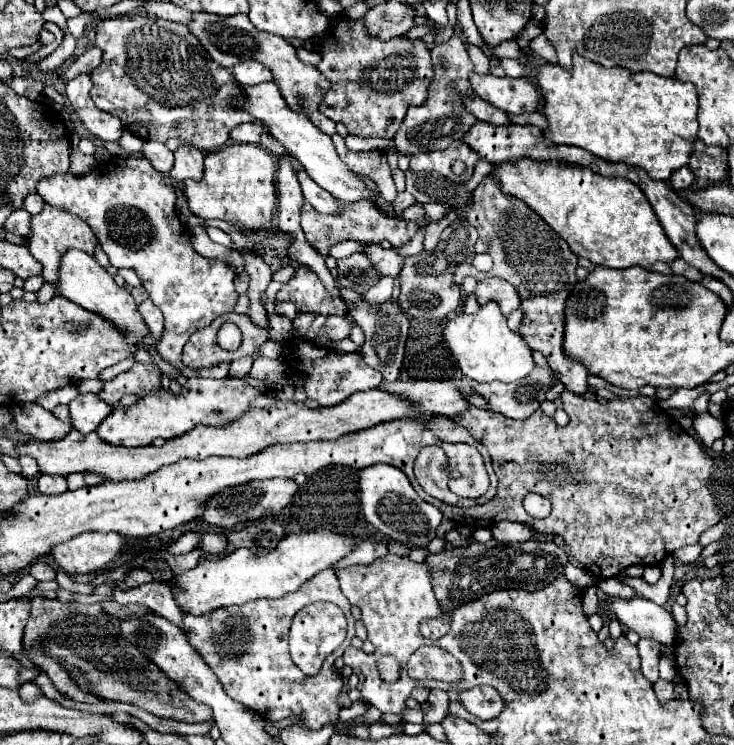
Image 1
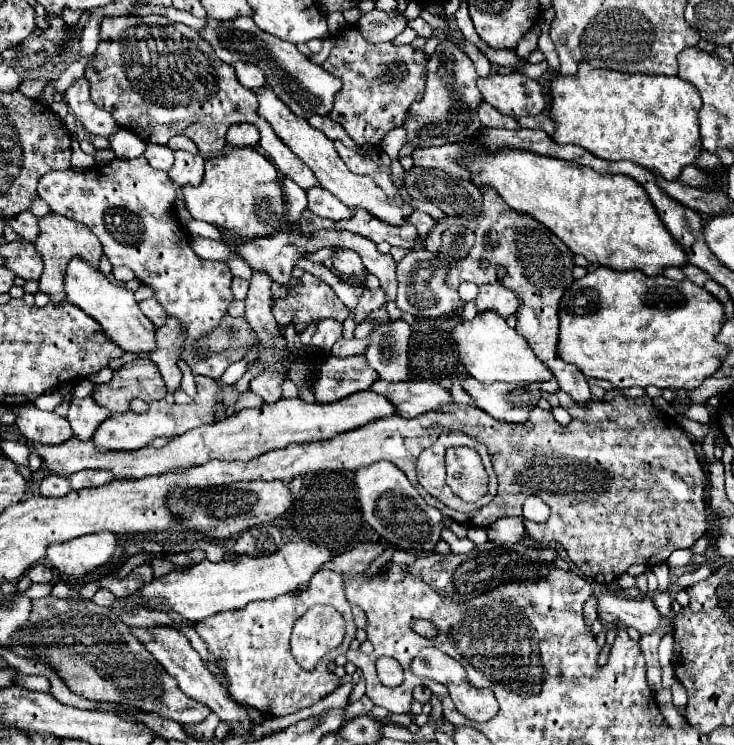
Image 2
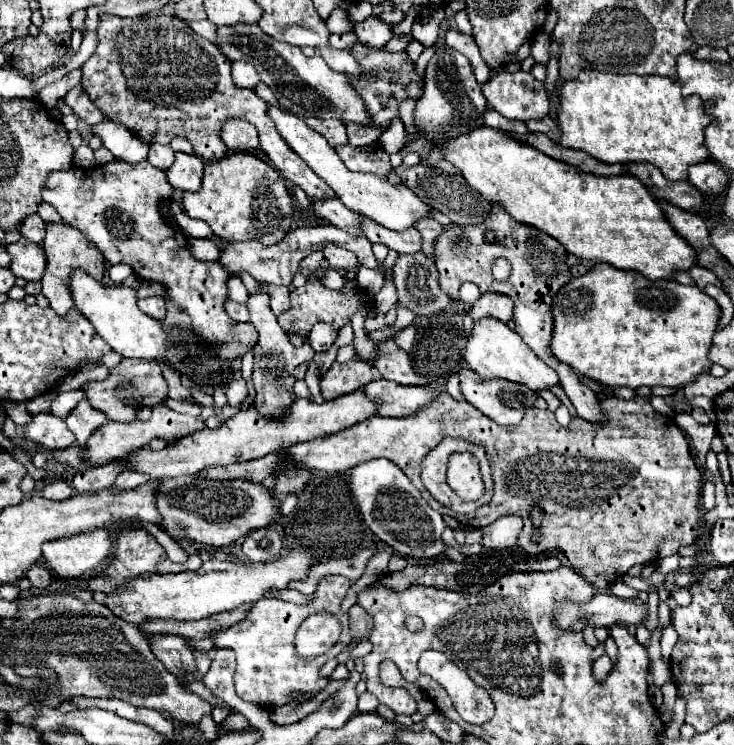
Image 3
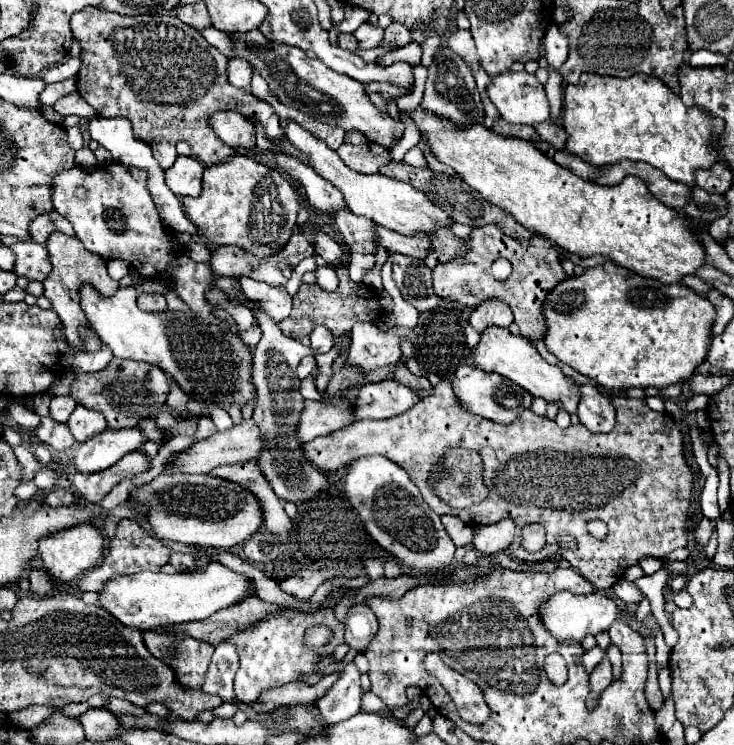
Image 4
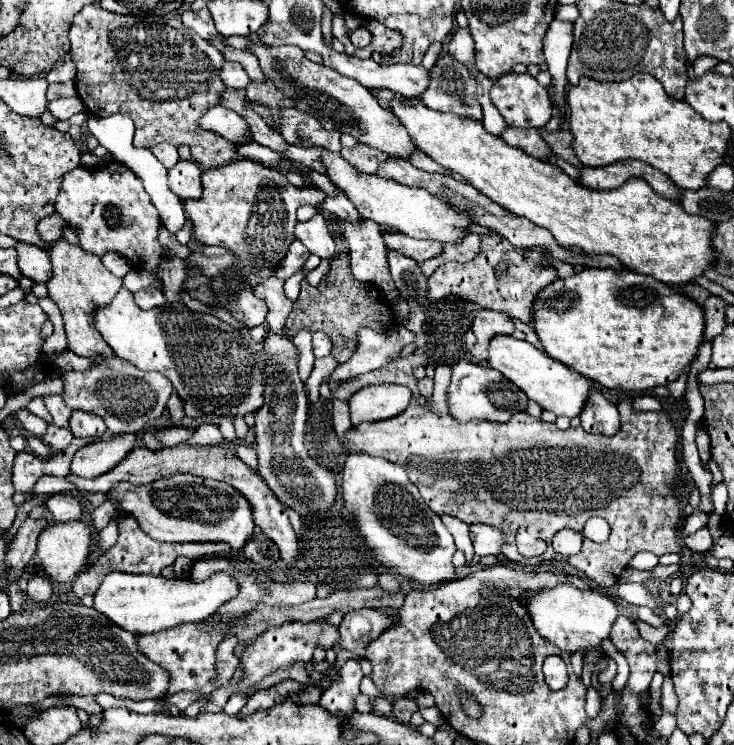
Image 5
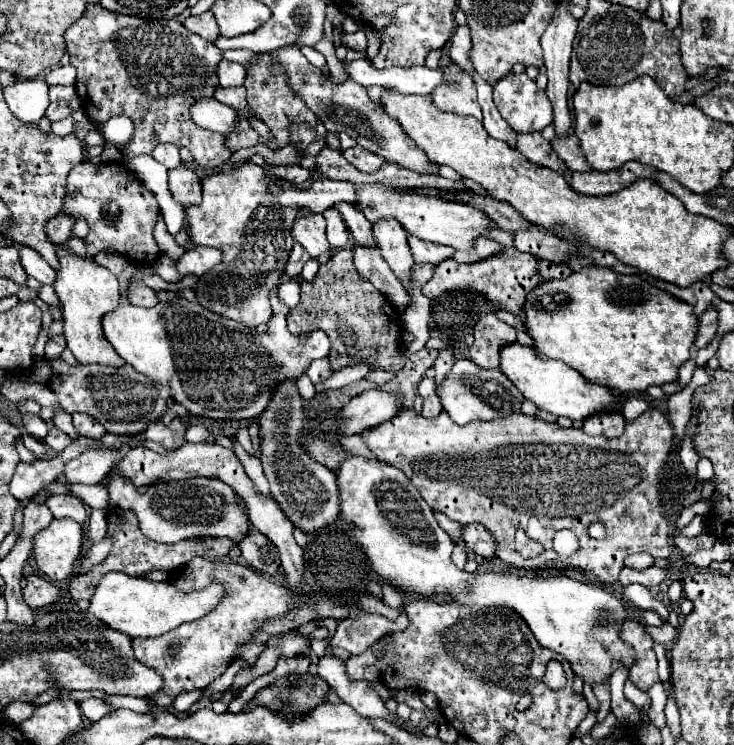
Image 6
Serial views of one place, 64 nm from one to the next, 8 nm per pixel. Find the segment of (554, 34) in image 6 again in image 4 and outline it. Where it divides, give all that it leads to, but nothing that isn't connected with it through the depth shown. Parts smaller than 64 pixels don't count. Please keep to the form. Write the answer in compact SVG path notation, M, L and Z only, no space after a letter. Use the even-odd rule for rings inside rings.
M550 24L548 30L546 30L544 50L546 50L548 64L558 70L564 64L566 56L568 56L568 40L558 32L558 26L556 24Z

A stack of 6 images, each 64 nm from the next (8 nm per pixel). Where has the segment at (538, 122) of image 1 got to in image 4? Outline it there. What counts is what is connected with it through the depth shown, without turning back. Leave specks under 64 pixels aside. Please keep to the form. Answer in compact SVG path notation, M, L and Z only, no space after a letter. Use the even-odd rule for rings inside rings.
M546 120L546 122L542 122L540 126L534 126L534 130L538 130L538 134L540 134L540 138L542 138L542 140L550 142L550 144L552 144L552 146L556 146L558 150L562 150L562 148L564 148L566 132L564 132L564 128L562 128L562 126L554 124L552 120Z

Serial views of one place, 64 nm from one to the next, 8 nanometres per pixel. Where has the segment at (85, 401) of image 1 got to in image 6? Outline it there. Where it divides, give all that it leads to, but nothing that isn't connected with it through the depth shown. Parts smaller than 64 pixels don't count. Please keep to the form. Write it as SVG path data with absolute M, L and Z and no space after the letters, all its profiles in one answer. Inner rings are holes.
M72 414L74 420L74 428L78 430L80 436L88 436L88 438L100 438L106 430L100 422L96 422L96 418L88 416L88 414Z

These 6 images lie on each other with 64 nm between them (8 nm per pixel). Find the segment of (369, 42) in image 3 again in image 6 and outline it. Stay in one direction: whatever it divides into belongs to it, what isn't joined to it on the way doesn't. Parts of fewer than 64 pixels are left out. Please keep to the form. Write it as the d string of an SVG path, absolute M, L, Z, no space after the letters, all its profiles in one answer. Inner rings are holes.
M358 30L358 32L346 34L346 36L344 36L344 46L346 46L346 48L352 48L352 50L366 50L366 46L368 46L366 32L364 32L364 30Z

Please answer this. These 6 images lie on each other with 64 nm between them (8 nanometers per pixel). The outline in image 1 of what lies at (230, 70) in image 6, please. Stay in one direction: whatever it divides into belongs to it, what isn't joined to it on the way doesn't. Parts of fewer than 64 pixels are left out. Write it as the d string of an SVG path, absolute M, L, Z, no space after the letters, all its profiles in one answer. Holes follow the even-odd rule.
M240 62L234 70L232 70L234 78L244 84L244 86L252 86L252 84L262 84L262 82L270 82L272 80L272 70L268 70L264 64L260 62Z

